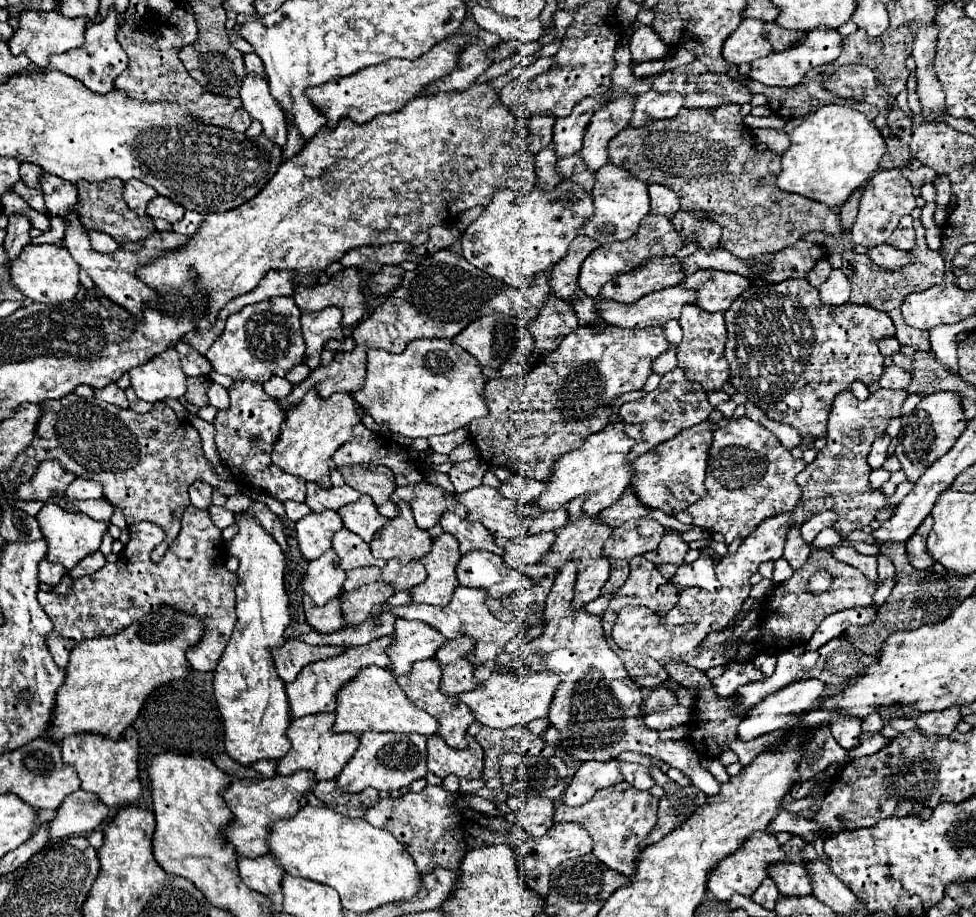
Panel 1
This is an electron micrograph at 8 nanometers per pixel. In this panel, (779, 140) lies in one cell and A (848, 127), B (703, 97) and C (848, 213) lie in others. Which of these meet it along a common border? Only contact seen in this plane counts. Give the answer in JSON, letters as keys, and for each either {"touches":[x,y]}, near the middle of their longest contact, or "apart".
{"A":{"touches":[788,146]},"B":"apart","C":"apart"}

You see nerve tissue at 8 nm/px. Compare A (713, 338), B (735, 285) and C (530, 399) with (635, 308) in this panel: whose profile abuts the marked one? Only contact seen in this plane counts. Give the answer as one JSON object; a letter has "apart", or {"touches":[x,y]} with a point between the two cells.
{"A":{"touches":[682,308]},"B":{"touches":[692,291]},"C":{"touches":[635,328]}}

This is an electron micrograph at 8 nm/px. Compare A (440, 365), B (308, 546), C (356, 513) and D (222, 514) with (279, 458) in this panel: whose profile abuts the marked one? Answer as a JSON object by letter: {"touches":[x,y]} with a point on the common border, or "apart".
{"A":{"touches":[356,401]},"B":"apart","C":"apart","D":"apart"}

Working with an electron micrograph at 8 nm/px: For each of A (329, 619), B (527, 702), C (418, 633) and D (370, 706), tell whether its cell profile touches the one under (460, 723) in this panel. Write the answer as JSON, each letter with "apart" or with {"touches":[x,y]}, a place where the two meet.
{"A":"apart","B":{"touches":[465,706]},"C":{"touches":[412,666]},"D":{"touches":[417,706]}}

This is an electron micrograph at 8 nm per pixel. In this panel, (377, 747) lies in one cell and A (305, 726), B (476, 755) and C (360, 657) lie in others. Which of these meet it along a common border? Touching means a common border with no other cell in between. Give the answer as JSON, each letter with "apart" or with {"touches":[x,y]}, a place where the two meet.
{"A":{"touches":[350,758]},"B":{"touches":[426,754]},"C":"apart"}

